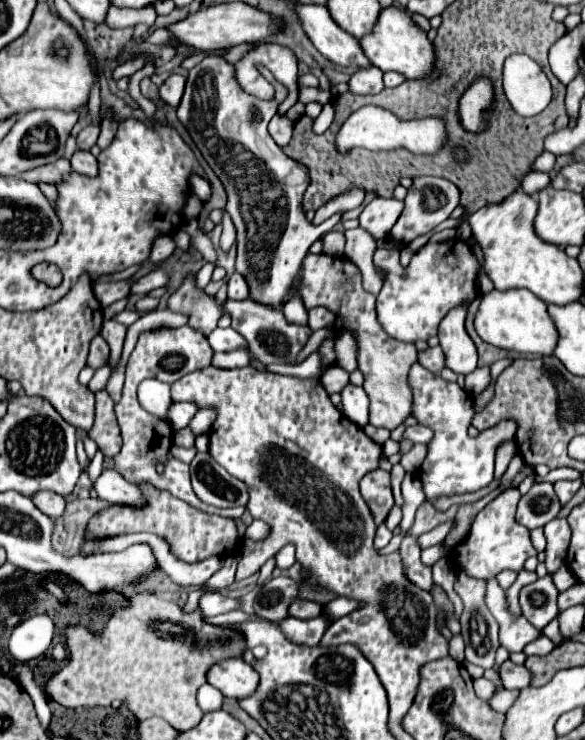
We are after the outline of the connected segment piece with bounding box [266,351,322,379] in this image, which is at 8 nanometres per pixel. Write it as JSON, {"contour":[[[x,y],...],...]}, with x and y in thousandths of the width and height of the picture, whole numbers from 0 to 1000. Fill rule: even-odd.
{"contour":[[[537,474],[537,477],[530,477],[513,491],[499,491],[499,493],[462,493],[455,499],[465,501],[465,504],[482,504],[482,507],[509,509],[509,512],[540,512],[550,504],[550,480],[547,480],[547,474]]]}

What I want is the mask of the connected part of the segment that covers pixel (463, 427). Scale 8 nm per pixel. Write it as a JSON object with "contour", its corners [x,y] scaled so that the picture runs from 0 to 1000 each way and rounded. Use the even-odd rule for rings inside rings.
{"contour":[[[718,491],[704,493],[704,501],[697,504],[697,520],[704,520],[704,564],[718,574],[735,577],[742,582],[742,591],[728,601],[732,604],[728,620],[725,620],[718,639],[715,639],[728,677],[745,680],[752,672],[762,672],[762,669],[769,669],[769,672],[793,669],[793,666],[807,666],[807,664],[821,664],[821,661],[834,658],[844,647],[848,607],[858,596],[879,595],[884,572],[862,568],[839,580],[824,582],[817,591],[800,591],[800,577],[803,577],[807,564],[810,564],[810,547],[807,547],[807,534],[797,526],[783,523],[783,518],[769,518],[742,504],[732,504],[732,499],[725,499]]]}

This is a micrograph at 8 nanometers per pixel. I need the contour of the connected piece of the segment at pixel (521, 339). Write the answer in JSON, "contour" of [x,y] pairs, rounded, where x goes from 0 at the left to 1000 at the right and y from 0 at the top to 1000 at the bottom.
{"contour":[[[875,391],[875,393],[838,393],[827,399],[821,418],[814,423],[814,447],[817,453],[855,472],[885,474],[885,477],[913,477],[913,480],[944,480],[950,469],[954,450],[947,434],[937,428],[937,412],[923,407],[903,391]]]}

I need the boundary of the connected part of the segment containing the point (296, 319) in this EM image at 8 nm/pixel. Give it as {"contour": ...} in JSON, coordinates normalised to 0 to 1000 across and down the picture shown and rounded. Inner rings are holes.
{"contour":[[[509,393],[482,415],[482,420],[485,420],[485,428],[492,434],[499,434],[506,439],[526,439],[526,418],[523,418],[523,412],[520,412],[520,407],[516,407],[516,401],[513,401]]]}

